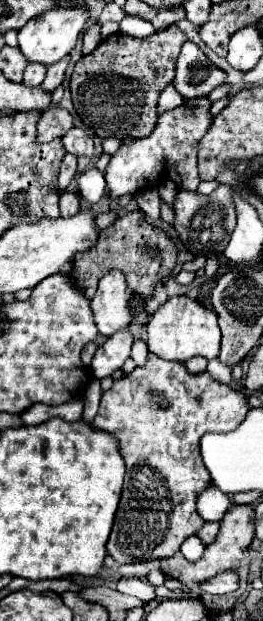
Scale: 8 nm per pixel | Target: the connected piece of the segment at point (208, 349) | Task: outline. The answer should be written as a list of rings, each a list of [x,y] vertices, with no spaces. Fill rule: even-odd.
[[[174,296],[166,304],[162,304],[158,312],[150,318],[146,332],[148,332],[148,340],[146,340],[148,352],[164,360],[186,362],[194,356],[204,356],[206,360],[212,360],[218,358],[220,352],[218,316],[212,310],[206,310],[202,304],[186,296]]]

